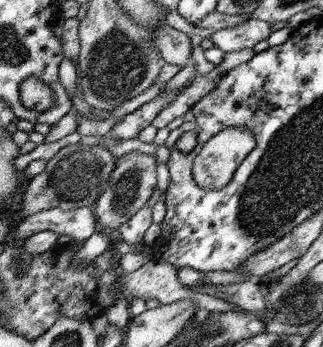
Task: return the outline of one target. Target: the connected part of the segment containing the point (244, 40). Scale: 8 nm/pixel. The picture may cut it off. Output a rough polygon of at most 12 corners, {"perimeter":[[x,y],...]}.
{"perimeter":[[247,20],[215,31],[209,39],[229,53],[258,49],[271,26]]}

